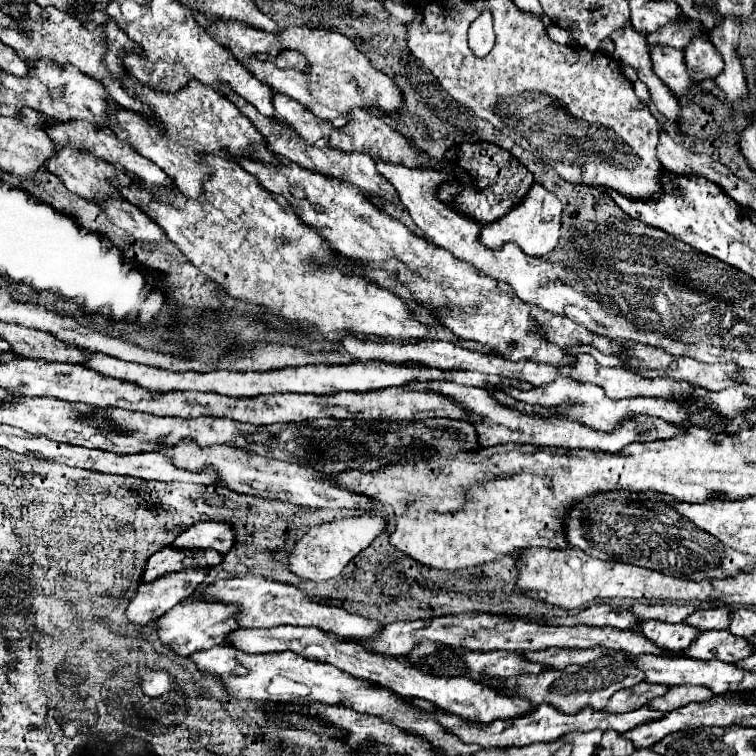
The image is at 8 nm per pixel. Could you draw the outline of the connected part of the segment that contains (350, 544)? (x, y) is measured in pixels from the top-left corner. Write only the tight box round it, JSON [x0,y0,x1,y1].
[289,515,385,581]

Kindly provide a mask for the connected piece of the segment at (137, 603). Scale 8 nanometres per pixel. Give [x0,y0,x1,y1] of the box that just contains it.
[127,569,207,625]

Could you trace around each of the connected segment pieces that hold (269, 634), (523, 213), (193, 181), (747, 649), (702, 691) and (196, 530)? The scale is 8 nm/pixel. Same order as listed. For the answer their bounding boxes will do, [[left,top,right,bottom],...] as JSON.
[[229,625,533,721],[481,183,563,257],[109,77,275,201],[687,631,755,663],[663,685,713,713],[171,523,233,555]]

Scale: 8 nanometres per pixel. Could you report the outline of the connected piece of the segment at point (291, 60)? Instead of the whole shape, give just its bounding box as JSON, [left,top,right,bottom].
[257,51,309,69]

